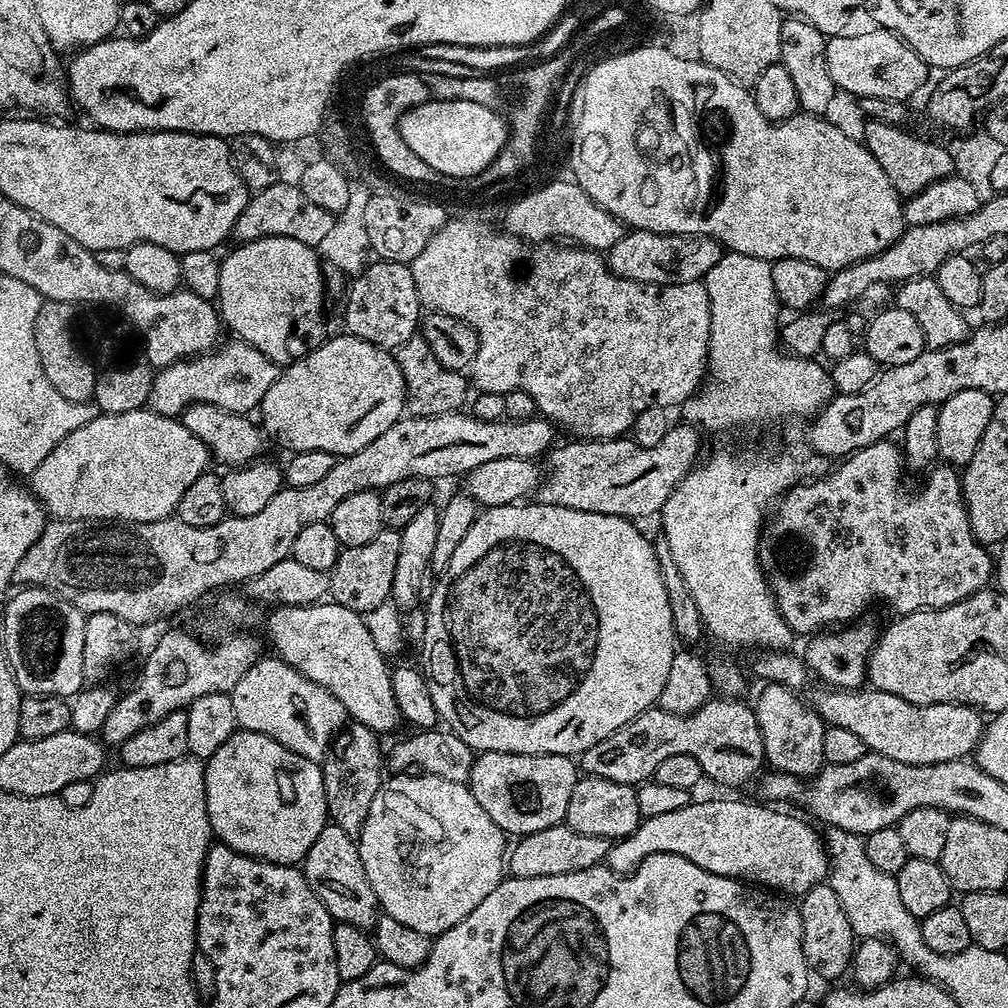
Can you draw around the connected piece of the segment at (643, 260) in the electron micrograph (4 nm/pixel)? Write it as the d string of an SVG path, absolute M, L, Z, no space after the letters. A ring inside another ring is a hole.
M634 228L625 231L618 242L608 249L606 259L608 268L618 278L626 278L630 282L646 282L647 284L685 284L691 280L703 281L704 275L718 266L718 262L724 256L725 249L714 238L709 236L683 236L682 234L670 234L669 232L655 232L654 230L642 230ZM657 248L656 256L648 256Z

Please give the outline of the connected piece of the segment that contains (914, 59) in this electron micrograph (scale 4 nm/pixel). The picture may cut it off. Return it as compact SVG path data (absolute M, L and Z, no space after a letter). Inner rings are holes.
M872 26L869 29L869 32L852 32L849 36L841 34L827 37L826 66L830 66L830 78L834 78L836 87L841 93L849 92L853 98L869 96L870 98L911 101L911 96L928 80L930 75L928 63L896 33L879 26Z

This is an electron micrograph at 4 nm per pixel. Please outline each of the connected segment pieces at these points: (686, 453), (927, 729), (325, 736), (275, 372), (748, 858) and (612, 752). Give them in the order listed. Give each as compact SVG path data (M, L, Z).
M679 422L657 444L635 444L632 438L615 440L573 439L573 444L553 447L547 453L548 472L543 473L534 496L539 503L586 510L611 516L655 517L666 498L674 494L686 474L696 467L700 456L699 427Z
M831 686L821 689L810 703L825 725L842 726L858 734L869 752L894 758L894 762L937 764L963 760L975 753L984 736L985 717L970 704L915 704L871 686L859 690Z
M271 659L257 660L230 693L237 725L243 731L274 738L274 742L286 746L286 750L294 750L294 754L302 754L302 758L323 761L336 733L346 724L342 702L330 690L318 686L318 682L310 682L310 678L294 670L285 660Z
M232 338L232 341L221 343L211 352L200 356L189 356L187 360L179 360L159 369L152 378L152 393L148 399L152 411L163 416L179 417L186 406L198 402L210 402L214 406L222 406L222 410L248 414L259 409L262 398L266 398L266 390L274 386L282 368L262 350L250 346L245 340Z
M704 800L693 802L682 810L674 810L670 814L654 814L641 819L634 834L615 841L608 849L606 867L620 876L629 876L633 870L650 854L678 854L694 866L702 866L710 874L728 876L732 880L747 882L764 890L777 894L787 894L799 898L810 891L816 884L825 883L829 875L828 849L824 846L821 833L815 832L807 819L799 820L791 816L791 811L781 810L776 806L765 806L763 803L747 804L744 800Z
M713 698L691 716L670 714L658 706L647 708L617 732L587 748L579 757L579 767L589 776L639 786L655 777L664 759L673 754L690 754L698 766L702 766L709 781L712 779L728 788L740 788L752 779L753 783L766 764L764 743L755 711L742 701L740 698Z

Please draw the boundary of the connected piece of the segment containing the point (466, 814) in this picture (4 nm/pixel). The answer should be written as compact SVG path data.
M392 774L381 783L378 794L374 794L374 802L370 802L370 814L366 814L366 822L358 837L358 847L362 866L366 870L366 878L370 878L370 886L376 895L379 911L385 916L402 922L402 926L410 926L422 934L435 938L441 936L446 930L450 930L450 926L458 926L458 922L462 922L466 918L466 914L470 914L470 910L474 910L474 906L482 903L490 894L490 890L494 890L494 886L498 886L506 879L506 844L504 848L504 840L506 841L505 832L496 825L494 818L490 818L490 814L486 814L486 810L482 810L482 806L478 806L478 798L474 798L474 794L468 789L467 784L446 782L446 778L423 774Z

